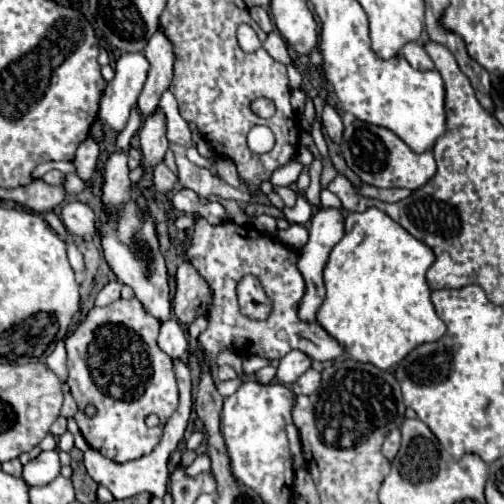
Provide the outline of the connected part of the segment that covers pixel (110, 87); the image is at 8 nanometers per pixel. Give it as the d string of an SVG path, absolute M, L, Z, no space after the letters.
M141 52L121 54L117 60L115 78L107 84L99 106L99 120L107 124L115 134L125 128L145 84L147 70L149 62Z

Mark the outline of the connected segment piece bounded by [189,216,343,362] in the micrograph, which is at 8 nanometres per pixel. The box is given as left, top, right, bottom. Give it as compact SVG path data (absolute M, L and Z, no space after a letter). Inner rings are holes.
M201 216L195 220L189 262L211 288L211 306L207 314L209 326L197 338L207 356L217 356L221 350L235 350L241 358L261 356L271 362L281 360L291 350L301 350L309 358L323 362L335 360L343 354L341 346L319 324L301 324L297 318L297 304L305 292L305 282L297 268L297 260L299 256L293 248L259 230L251 232L235 222L213 226ZM247 274L259 278L267 298L271 300L273 308L265 320L253 320L239 310L235 288Z

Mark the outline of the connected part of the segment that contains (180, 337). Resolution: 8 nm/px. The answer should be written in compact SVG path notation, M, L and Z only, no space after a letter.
M167 320L161 324L161 332L159 332L159 348L173 360L181 358L187 352L187 338L183 328L179 326L177 320Z

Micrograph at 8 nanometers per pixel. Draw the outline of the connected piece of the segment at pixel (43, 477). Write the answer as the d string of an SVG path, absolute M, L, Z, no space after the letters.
M55 450L41 452L37 458L29 460L23 466L23 480L29 486L45 486L59 476L59 468L61 464L59 464L59 456Z

